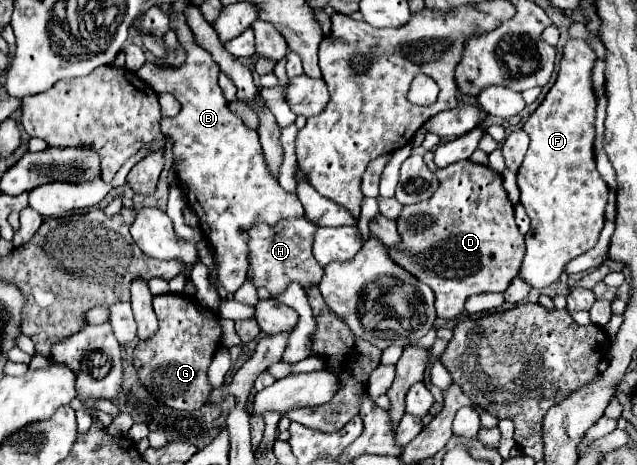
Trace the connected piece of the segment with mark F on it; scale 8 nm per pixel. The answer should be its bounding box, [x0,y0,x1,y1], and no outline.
[517,39,609,289]

